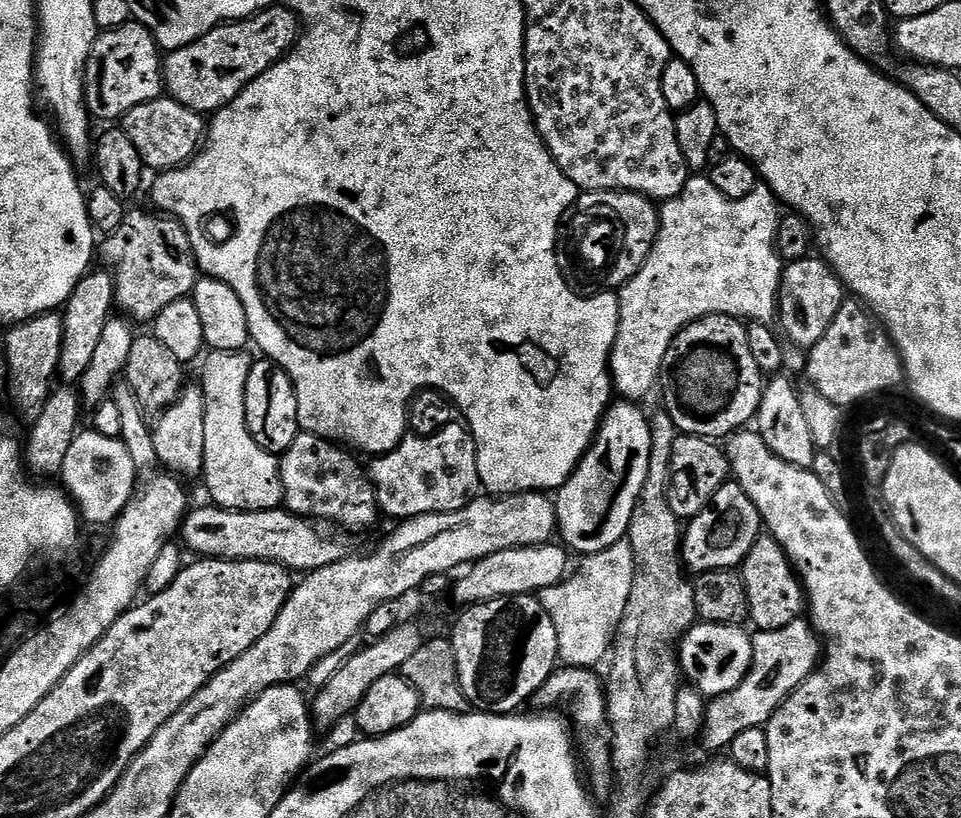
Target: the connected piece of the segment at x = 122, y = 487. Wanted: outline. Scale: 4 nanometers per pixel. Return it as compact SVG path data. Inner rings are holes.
M94 430L77 432L58 476L64 479L63 487L77 512L92 524L111 525L120 517L122 510L126 510L138 487L138 473L130 458L130 450L126 450L119 438L98 434Z

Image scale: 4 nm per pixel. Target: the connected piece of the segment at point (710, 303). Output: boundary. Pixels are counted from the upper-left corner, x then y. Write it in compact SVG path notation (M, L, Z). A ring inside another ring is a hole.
M692 174L682 194L663 201L658 211L658 238L638 274L634 274L634 278L630 278L618 292L620 325L608 371L612 374L613 389L619 395L621 392L624 395L621 397L628 402L644 402L652 387L661 383L666 350L670 350L676 335L695 320L721 315L725 311L724 296L736 296L735 315L748 322L775 325L780 311L782 261L776 250L776 231L780 228L782 208L767 184L757 183L756 189L746 194L746 198L731 200L714 190L707 175Z

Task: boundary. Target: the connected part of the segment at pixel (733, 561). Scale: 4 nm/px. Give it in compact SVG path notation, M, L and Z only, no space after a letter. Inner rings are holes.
M735 482L726 483L714 494L702 514L687 521L680 541L683 567L692 574L723 568L739 569L746 554L750 554L750 546L754 546L761 534L760 515L754 502L746 498L746 490Z

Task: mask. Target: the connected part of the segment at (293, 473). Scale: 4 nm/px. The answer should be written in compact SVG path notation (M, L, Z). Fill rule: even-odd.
M301 432L279 457L280 481L284 487L283 507L296 516L327 522L352 534L370 527L376 519L381 519L382 513L376 502L372 477L365 465L363 468L355 458L347 447Z

